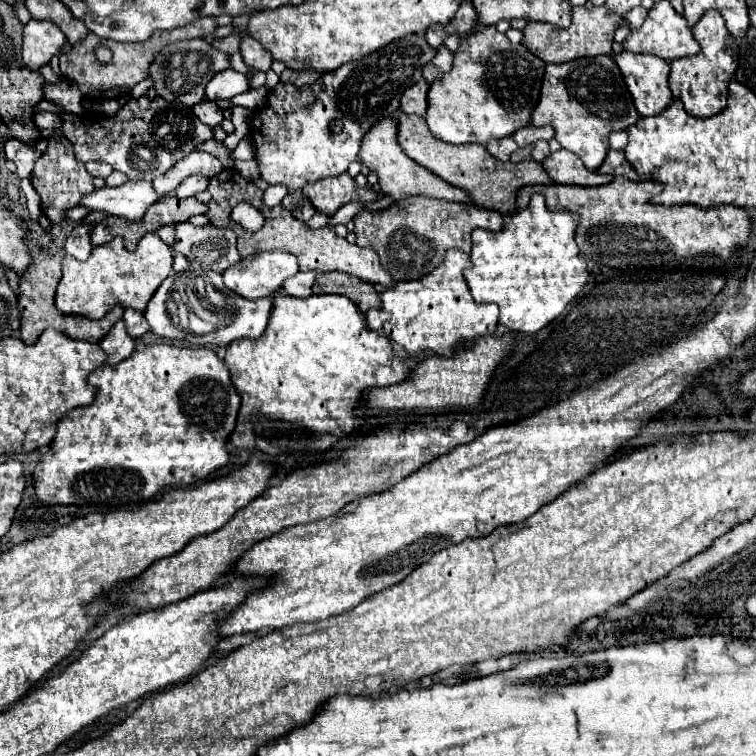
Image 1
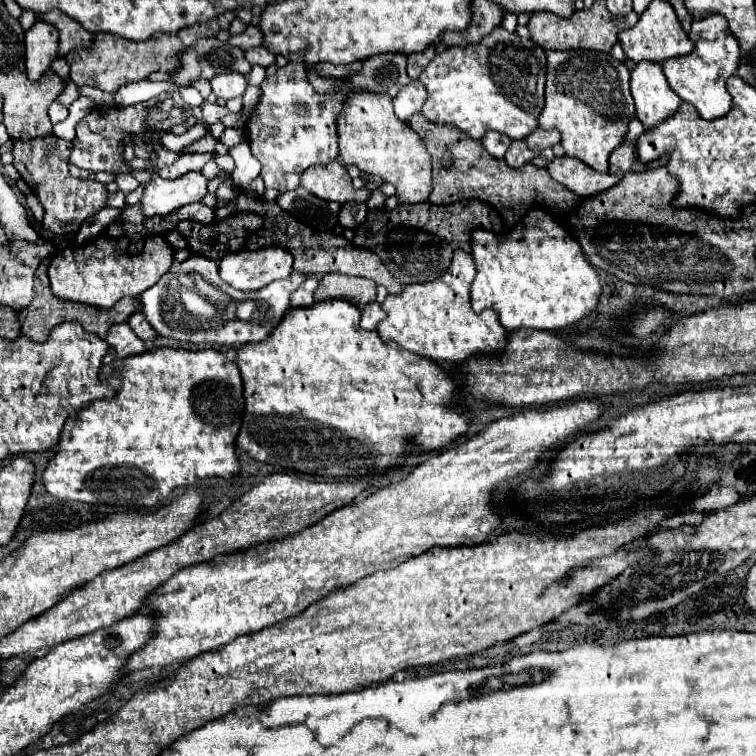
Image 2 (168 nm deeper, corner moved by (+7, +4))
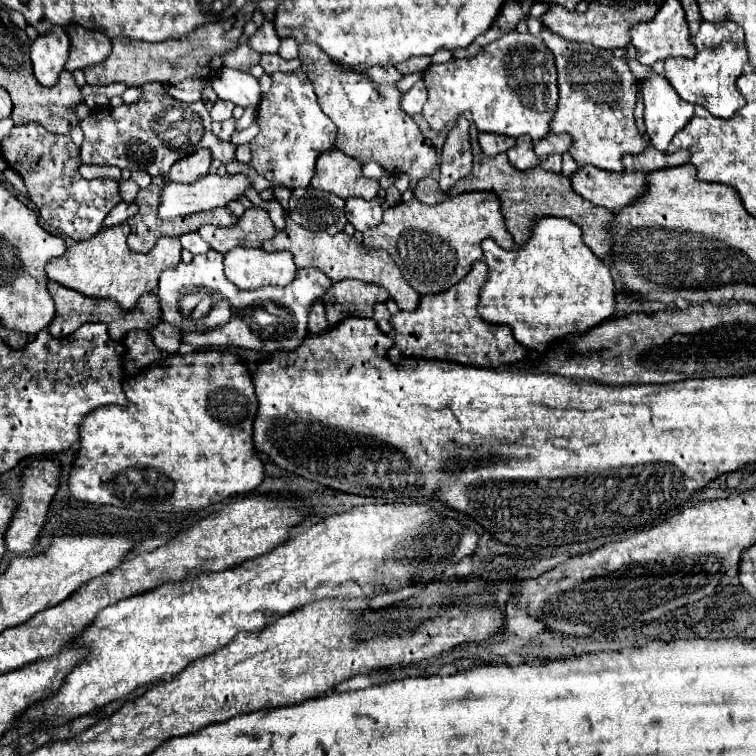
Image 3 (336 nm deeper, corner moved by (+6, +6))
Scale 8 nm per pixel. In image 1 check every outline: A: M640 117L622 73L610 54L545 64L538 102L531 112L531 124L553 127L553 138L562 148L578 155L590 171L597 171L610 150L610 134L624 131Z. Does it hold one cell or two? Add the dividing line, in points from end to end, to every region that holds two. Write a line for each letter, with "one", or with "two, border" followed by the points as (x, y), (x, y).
A: one

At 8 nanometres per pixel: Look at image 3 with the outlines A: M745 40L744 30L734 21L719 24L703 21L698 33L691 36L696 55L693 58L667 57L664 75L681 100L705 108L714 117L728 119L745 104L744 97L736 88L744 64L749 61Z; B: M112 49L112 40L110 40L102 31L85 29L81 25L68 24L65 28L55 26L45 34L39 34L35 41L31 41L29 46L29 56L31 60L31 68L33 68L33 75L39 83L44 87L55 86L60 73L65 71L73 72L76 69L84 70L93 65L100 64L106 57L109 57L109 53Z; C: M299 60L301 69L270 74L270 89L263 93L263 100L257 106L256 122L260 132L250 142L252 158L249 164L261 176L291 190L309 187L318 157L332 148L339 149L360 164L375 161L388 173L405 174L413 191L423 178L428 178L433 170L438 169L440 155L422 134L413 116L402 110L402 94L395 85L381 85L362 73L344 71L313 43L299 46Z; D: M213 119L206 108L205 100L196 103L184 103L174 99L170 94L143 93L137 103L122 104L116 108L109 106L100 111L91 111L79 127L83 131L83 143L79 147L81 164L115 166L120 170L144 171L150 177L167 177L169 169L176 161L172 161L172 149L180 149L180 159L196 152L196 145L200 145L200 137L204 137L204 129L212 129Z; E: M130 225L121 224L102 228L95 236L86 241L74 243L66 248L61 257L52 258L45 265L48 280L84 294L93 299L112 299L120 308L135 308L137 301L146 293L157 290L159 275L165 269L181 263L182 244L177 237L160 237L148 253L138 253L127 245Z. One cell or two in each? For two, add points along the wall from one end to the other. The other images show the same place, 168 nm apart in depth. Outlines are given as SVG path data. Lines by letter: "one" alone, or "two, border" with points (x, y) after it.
A: one
B: two, border (65, 28), (70, 47), (63, 65), (64, 69)
C: two, border (300, 70), (310, 81), (319, 107), (337, 128), (334, 142), (335, 147)
D: one
E: one

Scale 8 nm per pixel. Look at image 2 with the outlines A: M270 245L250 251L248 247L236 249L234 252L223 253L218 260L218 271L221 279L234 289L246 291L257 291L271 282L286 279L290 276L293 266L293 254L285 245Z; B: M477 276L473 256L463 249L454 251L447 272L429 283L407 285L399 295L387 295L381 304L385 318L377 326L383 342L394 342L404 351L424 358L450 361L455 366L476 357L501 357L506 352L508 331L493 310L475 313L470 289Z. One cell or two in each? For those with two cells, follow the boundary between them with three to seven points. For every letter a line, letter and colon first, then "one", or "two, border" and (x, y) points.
A: one
B: one

